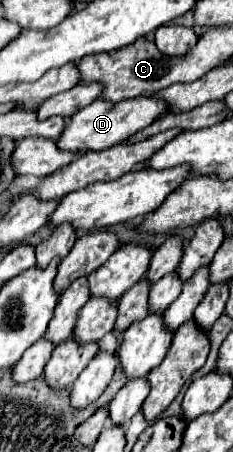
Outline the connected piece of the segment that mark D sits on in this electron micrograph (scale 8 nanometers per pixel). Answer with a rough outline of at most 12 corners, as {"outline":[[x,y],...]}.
{"outline":[[159,96],[97,98],[69,118],[57,146],[105,150],[147,128],[169,104]]}

